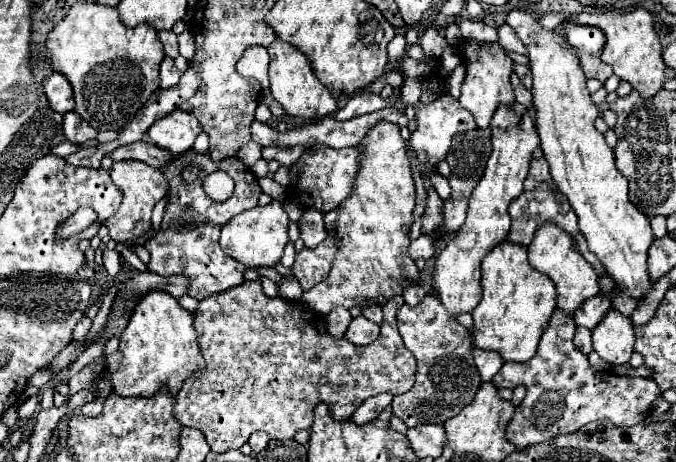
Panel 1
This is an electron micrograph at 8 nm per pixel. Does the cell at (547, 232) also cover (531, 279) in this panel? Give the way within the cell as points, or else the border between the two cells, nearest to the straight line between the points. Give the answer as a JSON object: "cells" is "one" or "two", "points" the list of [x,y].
{"cells":"two","points":[[527,246],[528,259],[530,265],[532,265],[532,267],[535,267],[538,271],[545,273],[555,283],[557,308]]}

